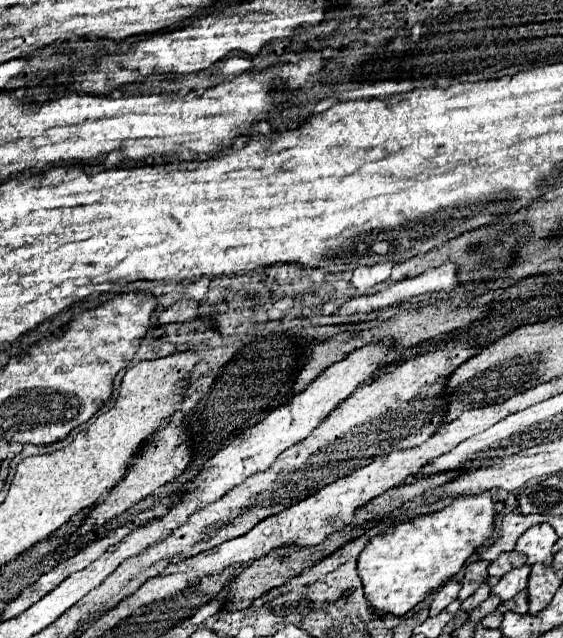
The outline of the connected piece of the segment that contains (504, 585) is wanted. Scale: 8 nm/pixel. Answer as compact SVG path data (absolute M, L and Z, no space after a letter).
M524 564L520 568L514 568L508 574L504 574L496 586L492 586L492 594L500 596L502 600L510 600L518 592L526 590L528 576L530 576L530 566L528 564Z

